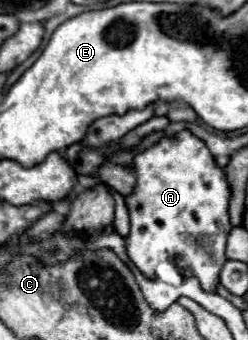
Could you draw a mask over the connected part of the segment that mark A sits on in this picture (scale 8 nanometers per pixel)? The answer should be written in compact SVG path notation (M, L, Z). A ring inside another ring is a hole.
M183 129L175 137L161 137L149 149L137 153L133 157L131 169L137 177L133 193L125 197L125 205L129 209L131 229L127 239L127 255L135 263L135 267L147 275L147 279L155 279L155 267L159 261L175 261L179 269L191 271L207 293L217 291L219 273L225 265L225 243L231 231L229 223L229 199L231 187L227 183L225 171L215 163L211 151L203 143L203 139L195 137L191 131Z

